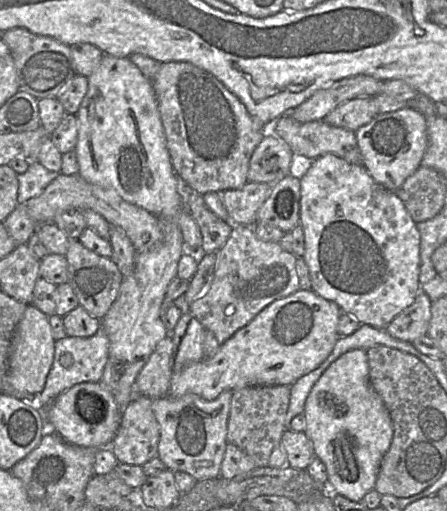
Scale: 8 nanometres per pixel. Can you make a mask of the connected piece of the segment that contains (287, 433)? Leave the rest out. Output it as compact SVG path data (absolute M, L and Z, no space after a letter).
M288 428L283 432L280 444L286 453L286 465L290 467L306 469L315 457L312 442L305 432Z

